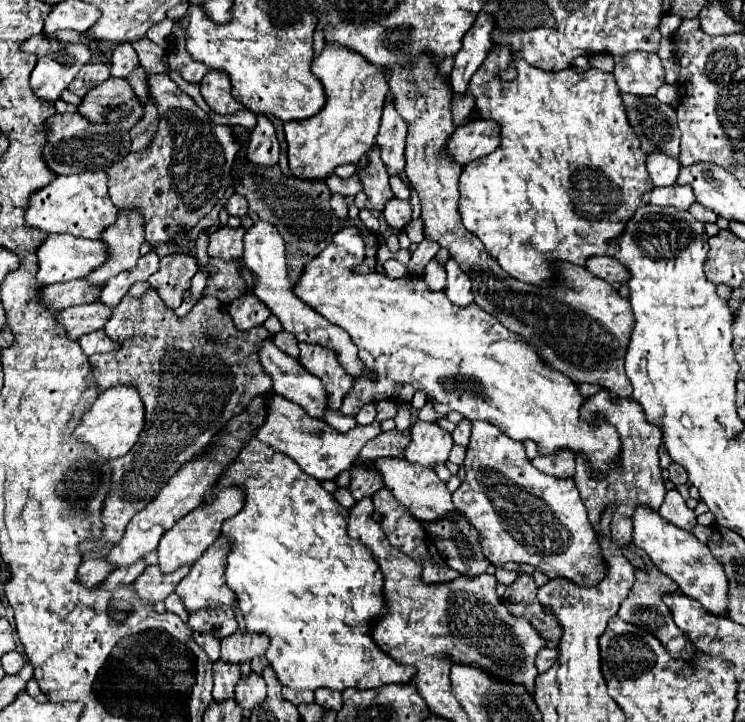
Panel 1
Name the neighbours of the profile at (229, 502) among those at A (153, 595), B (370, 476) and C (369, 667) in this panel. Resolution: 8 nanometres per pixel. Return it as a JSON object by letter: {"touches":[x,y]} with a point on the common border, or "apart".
{"A":{"touches":[174,570]},"B":"apart","C":{"touches":[235,513]}}

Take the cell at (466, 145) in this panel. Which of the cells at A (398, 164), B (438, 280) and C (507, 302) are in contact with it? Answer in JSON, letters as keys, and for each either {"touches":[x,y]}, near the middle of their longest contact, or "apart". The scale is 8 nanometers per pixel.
{"A":"apart","B":"apart","C":{"touches":[449,153]}}

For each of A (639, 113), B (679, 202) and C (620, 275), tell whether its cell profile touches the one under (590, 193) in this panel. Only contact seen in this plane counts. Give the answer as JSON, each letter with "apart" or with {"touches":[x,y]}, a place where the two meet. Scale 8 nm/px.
{"A":{"touches":[632,126]},"B":{"touches":[645,193]},"C":{"touches":[596,256]}}

